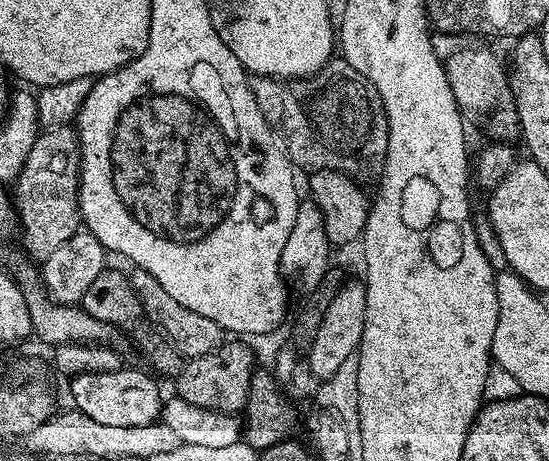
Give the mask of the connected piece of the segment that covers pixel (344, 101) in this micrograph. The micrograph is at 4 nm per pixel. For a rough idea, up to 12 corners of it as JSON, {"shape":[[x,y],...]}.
{"shape":[[340,56],[309,78],[253,79],[299,171],[380,176],[391,131]]}

